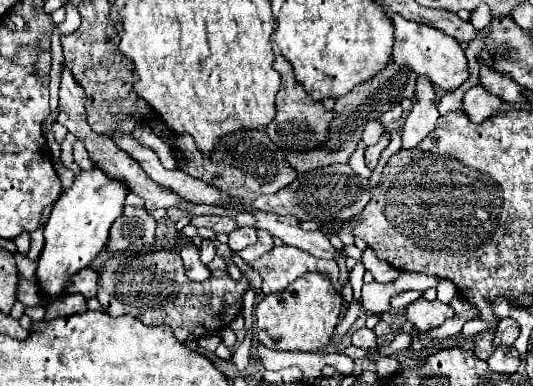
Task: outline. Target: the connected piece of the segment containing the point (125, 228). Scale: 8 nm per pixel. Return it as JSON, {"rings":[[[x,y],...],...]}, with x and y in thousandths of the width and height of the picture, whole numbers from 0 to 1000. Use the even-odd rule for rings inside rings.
{"rings":[[[236,536],[233,557],[214,573],[203,619],[203,655],[266,655],[289,624],[293,567],[270,536]]]}

